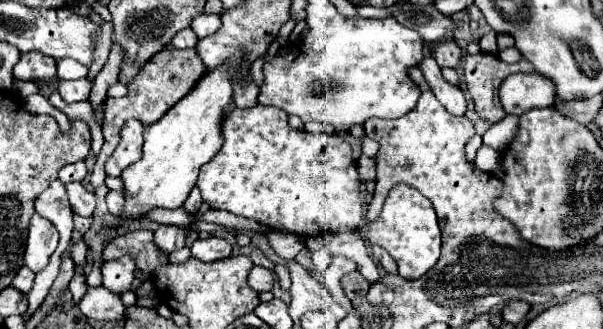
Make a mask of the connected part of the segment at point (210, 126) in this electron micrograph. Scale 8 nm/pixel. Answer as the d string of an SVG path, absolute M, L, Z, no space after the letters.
M216 69L208 71L204 79L190 91L172 111L168 111L160 121L148 125L144 129L144 147L142 157L122 171L122 187L124 187L124 209L120 219L104 221L106 233L120 231L126 221L146 219L148 213L156 207L162 209L178 209L184 205L184 199L190 195L196 185L198 171L204 163L208 163L220 151L220 117L234 103L232 83L228 79L228 71Z

